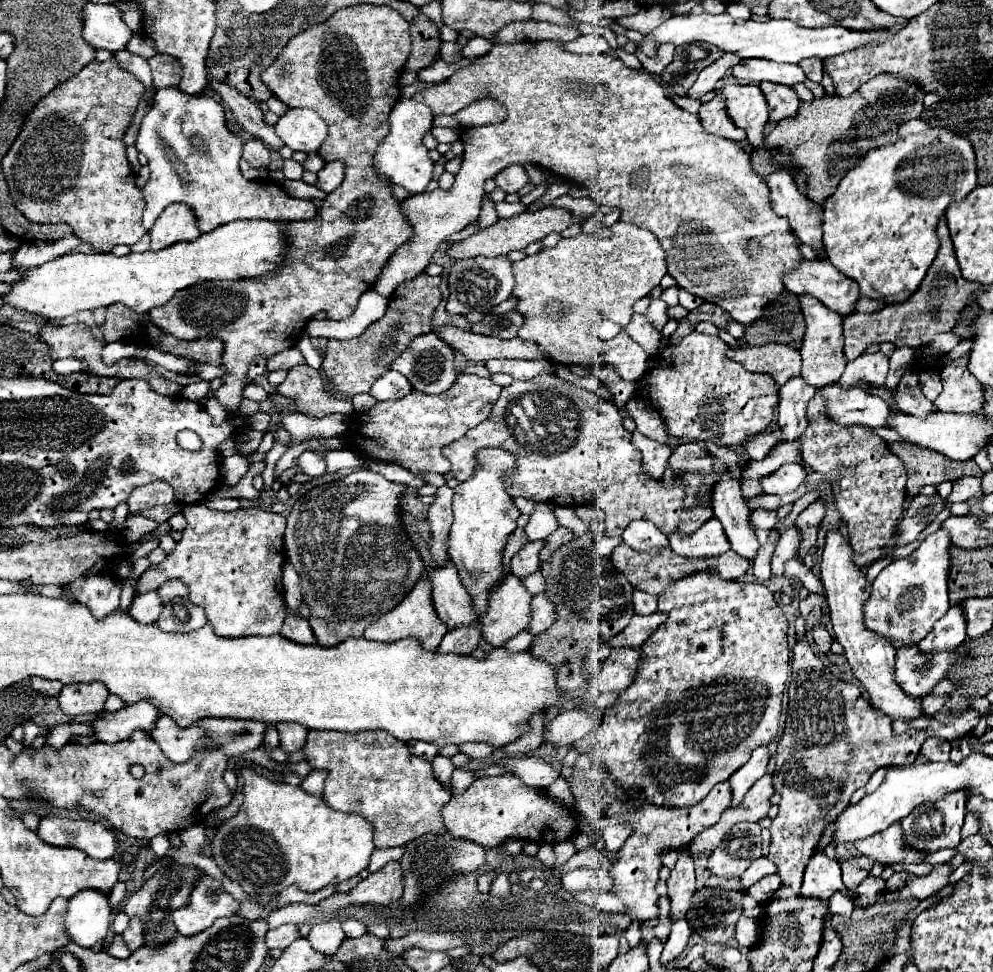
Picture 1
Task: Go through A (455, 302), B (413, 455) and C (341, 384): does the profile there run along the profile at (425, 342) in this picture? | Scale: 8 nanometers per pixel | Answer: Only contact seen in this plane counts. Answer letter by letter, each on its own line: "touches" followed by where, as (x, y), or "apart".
A: apart
B: touches (436, 393)
C: touches (408, 345)

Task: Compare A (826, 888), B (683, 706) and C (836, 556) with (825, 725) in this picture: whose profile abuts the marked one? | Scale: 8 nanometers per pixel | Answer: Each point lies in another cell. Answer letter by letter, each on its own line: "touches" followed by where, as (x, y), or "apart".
A: touches (803, 872)
B: touches (789, 674)
C: touches (875, 708)

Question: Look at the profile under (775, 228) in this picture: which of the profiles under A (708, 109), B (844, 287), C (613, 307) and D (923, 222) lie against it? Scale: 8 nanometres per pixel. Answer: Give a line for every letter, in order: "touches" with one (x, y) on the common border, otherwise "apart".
A: touches (712, 133)
B: touches (789, 270)
C: touches (653, 235)
D: apart

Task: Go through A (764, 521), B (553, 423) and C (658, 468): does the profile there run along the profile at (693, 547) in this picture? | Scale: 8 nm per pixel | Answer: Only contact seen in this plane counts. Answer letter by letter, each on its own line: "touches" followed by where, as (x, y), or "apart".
A: apart
B: touches (692, 531)
C: apart

